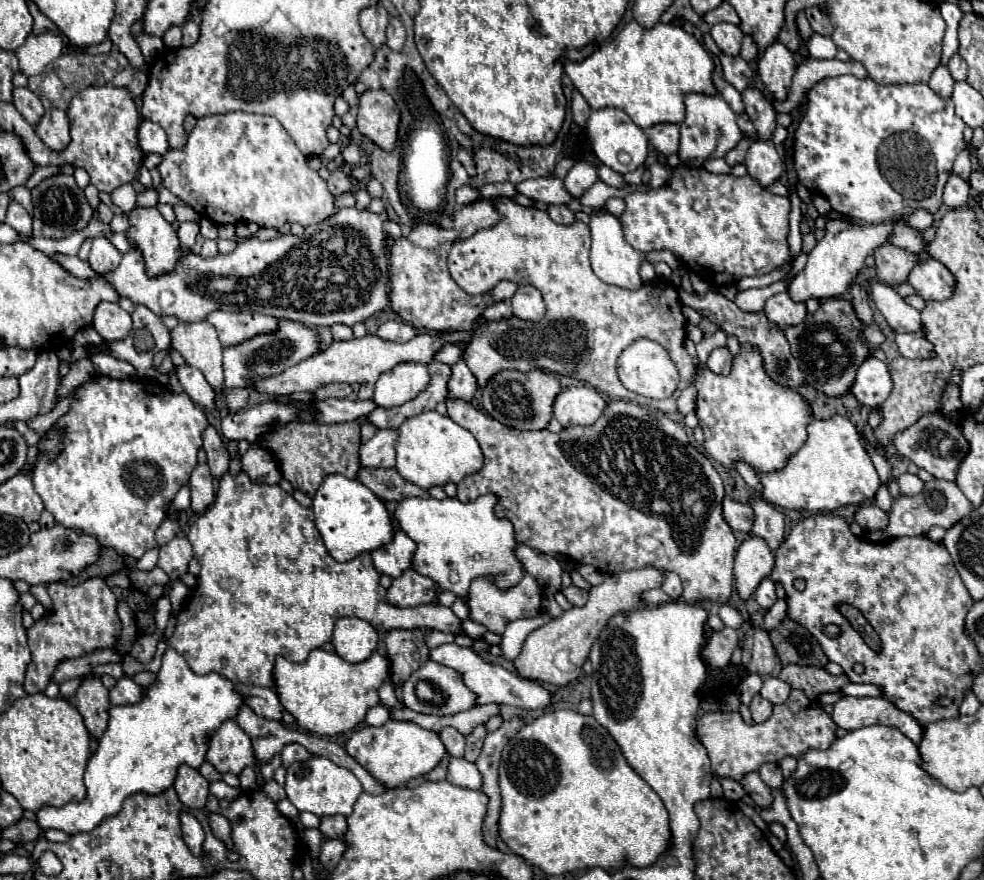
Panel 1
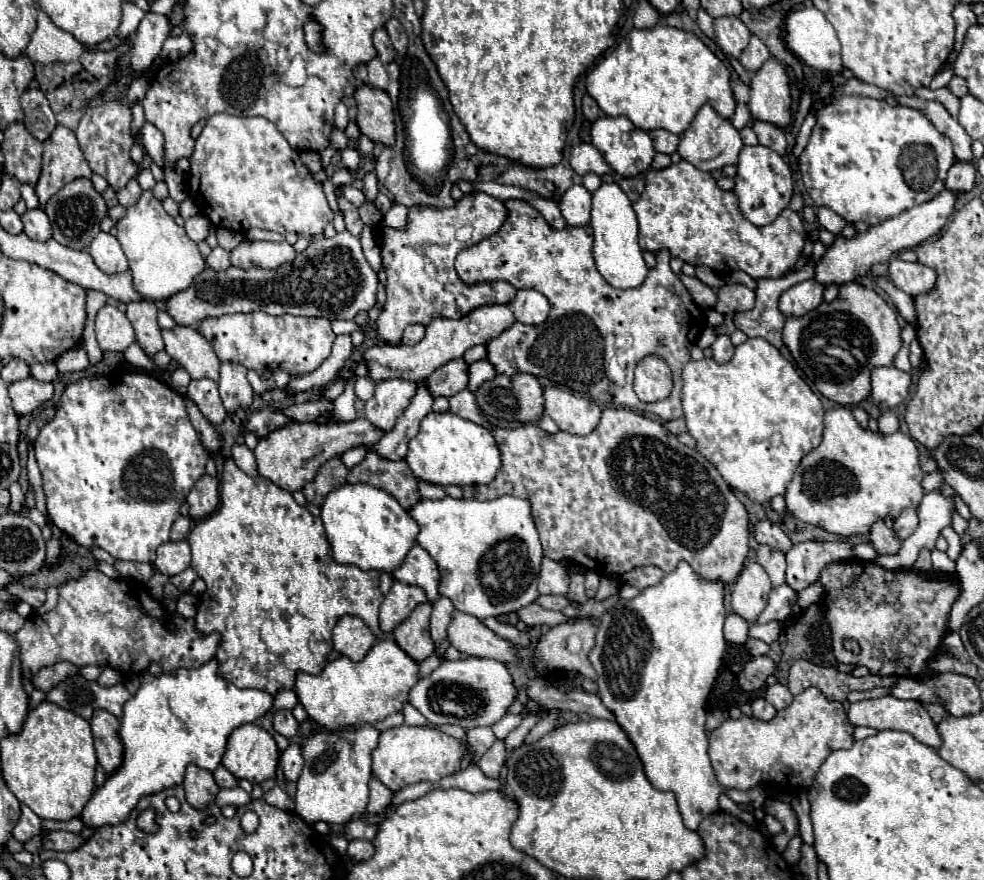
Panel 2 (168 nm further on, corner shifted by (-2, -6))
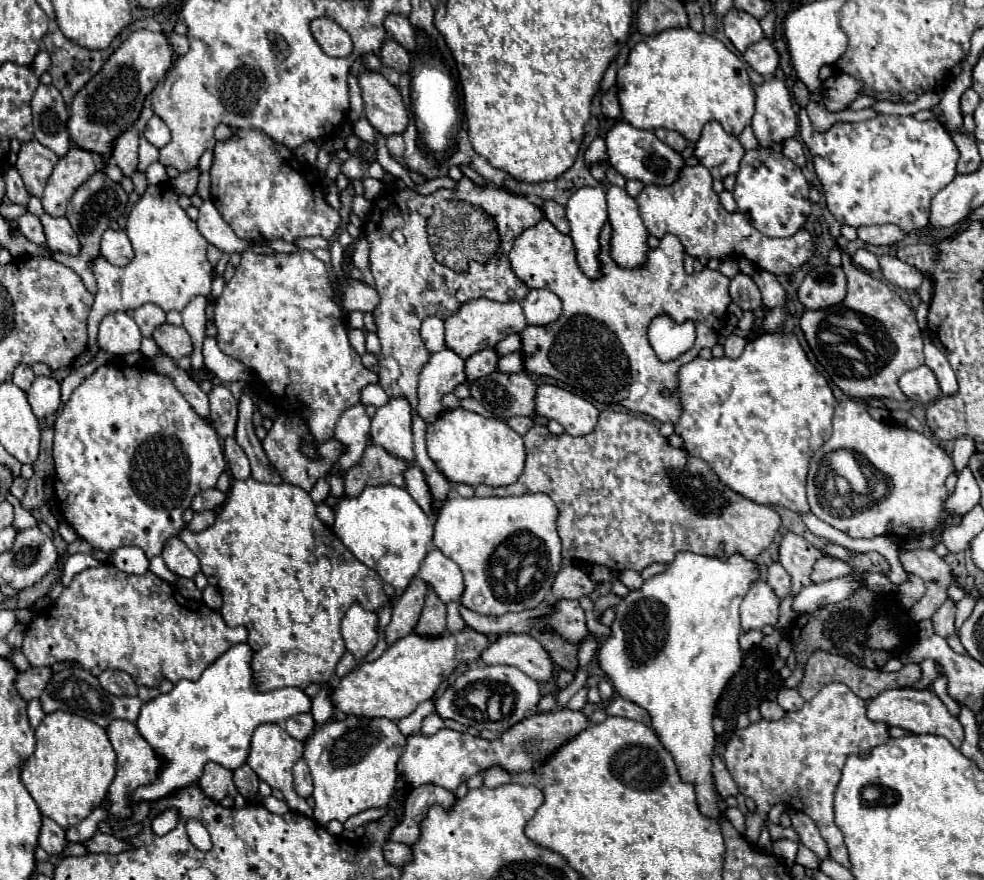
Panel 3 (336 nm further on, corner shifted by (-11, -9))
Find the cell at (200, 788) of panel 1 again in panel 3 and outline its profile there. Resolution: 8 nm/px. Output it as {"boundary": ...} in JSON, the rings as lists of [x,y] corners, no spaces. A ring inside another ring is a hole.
{"boundary":[[[208,763],[204,767],[204,775],[198,781],[200,789],[204,791],[206,797],[214,801],[222,801],[224,797],[236,797],[238,789],[232,781],[232,771],[224,769],[218,763]]]}

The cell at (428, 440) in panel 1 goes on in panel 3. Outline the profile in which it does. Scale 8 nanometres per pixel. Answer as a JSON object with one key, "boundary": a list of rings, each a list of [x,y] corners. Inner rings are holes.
{"boundary":[[[462,407],[444,411],[428,425],[428,455],[452,483],[466,485],[512,485],[524,471],[526,449],[522,435],[512,431],[506,421],[484,417]]]}

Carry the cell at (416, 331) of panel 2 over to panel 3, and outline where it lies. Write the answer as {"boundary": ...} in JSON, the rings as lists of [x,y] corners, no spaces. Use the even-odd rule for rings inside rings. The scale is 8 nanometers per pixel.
{"boundary":[[[426,317],[422,321],[422,339],[424,339],[424,345],[430,353],[436,353],[440,349],[444,349],[444,321],[440,317]]]}

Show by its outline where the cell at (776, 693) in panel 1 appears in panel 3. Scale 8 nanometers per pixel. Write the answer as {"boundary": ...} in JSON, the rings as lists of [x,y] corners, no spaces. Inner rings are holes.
{"boundary":[[[782,687],[778,691],[778,699],[776,701],[784,711],[798,711],[804,705],[804,699],[800,697],[798,689],[788,689],[788,687]]]}

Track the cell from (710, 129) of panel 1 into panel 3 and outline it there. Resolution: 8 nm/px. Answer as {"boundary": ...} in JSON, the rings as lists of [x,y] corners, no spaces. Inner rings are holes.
{"boundary":[[[710,121],[700,135],[700,141],[694,145],[694,155],[712,173],[714,179],[722,181],[728,175],[738,173],[744,149],[734,135],[722,129],[718,121]]]}

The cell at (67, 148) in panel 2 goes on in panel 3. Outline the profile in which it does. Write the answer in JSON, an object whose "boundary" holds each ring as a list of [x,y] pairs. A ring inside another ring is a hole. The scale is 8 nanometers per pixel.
{"boundary":[[[72,147],[66,157],[58,161],[54,167],[46,191],[42,195],[42,207],[52,217],[62,217],[66,213],[66,205],[72,199],[72,193],[96,173],[96,165],[92,153]]]}

